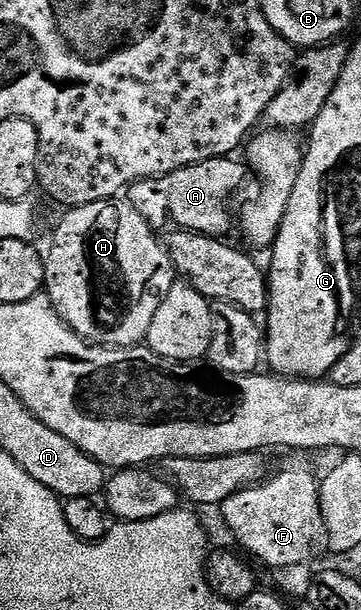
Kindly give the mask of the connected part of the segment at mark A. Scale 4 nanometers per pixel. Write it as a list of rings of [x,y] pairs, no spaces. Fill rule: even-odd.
[[[232,157],[211,159],[183,167],[174,173],[143,179],[128,188],[127,202],[149,221],[169,215],[177,228],[197,231],[200,235],[227,236],[227,231],[234,227],[234,211],[228,208],[228,202],[232,194],[250,179],[249,168],[243,162],[235,163],[234,160]]]

